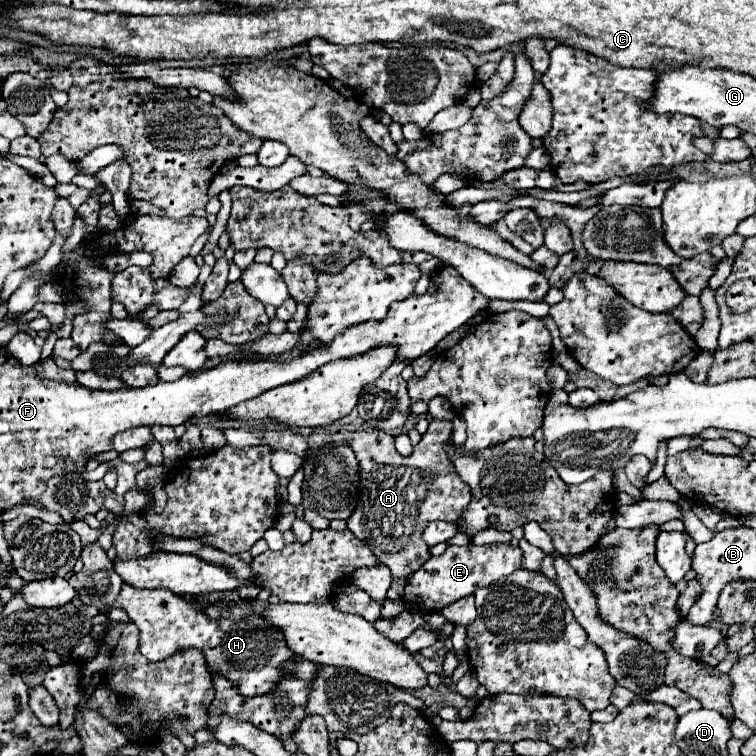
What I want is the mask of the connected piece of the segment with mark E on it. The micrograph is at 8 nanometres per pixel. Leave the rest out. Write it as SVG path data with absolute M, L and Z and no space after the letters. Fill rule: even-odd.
M496 543L496 545L466 545L466 547L448 547L444 555L430 557L406 583L404 589L404 603L416 605L420 611L440 611L446 605L472 595L478 587L486 587L492 581L498 581L500 577L506 577L508 573L520 569L520 557L522 551L518 547L510 547L508 543Z

